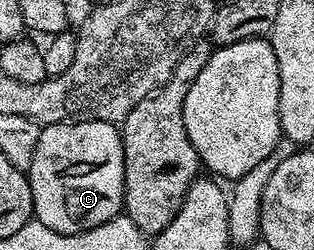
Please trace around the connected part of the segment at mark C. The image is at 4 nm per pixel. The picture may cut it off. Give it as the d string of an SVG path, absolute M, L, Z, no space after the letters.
M95 119L43 126L28 178L34 218L56 233L84 233L115 219L123 214L126 197L126 166L119 128Z

